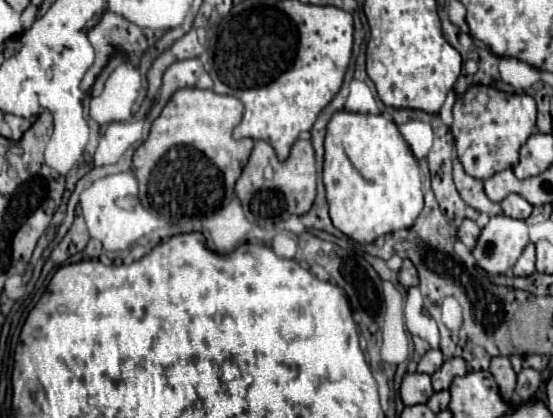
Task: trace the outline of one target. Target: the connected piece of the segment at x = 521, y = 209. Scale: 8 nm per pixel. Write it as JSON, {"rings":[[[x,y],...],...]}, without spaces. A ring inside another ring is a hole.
{"rings":[[[507,195],[503,201],[501,201],[501,207],[503,207],[503,213],[511,219],[527,219],[531,215],[531,203],[525,201],[521,195]]]}

